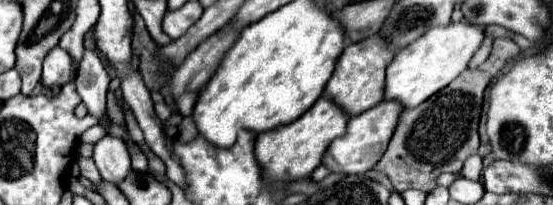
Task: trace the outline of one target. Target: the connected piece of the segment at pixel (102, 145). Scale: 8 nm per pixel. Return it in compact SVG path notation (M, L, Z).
M104 135L94 143L92 159L96 161L102 179L110 183L122 181L130 171L130 155L126 151L126 145L122 139L112 135Z

